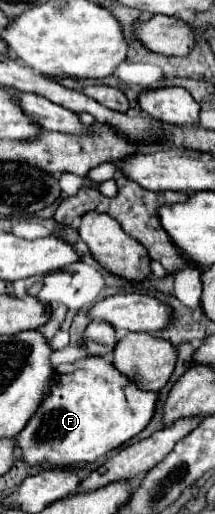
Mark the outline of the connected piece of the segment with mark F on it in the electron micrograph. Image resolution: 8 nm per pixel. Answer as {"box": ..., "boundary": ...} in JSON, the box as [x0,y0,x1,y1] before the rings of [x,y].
{"box":[17,357,157,467],"boundary":[[[85,357],[63,363],[55,369],[49,393],[41,401],[33,419],[17,435],[21,461],[27,465],[51,463],[57,467],[75,467],[95,463],[141,433],[153,417],[157,393],[139,393],[137,385],[121,377],[111,361],[103,357]]]}

